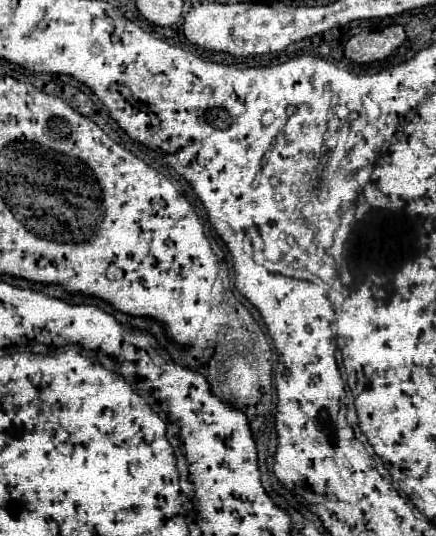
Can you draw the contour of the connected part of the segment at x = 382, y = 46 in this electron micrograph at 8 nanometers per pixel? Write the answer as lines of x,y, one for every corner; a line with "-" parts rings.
401,25
385,27
375,33
359,33
351,37
345,45
345,55
357,63
369,63
377,59
385,59
405,41
405,31

